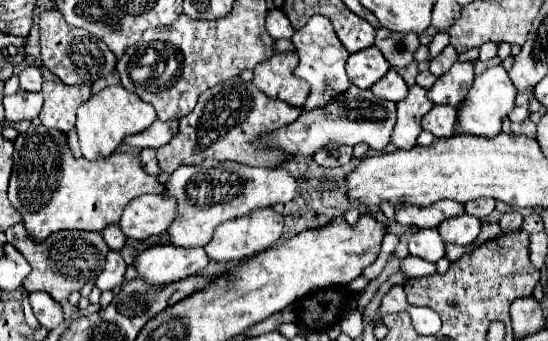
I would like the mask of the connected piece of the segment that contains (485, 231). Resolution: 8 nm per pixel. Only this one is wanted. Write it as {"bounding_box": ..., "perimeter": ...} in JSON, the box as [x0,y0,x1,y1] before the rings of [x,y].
{"bounding_box":[472,221,504,247],"perimeter":[[[494,221],[494,223],[482,223],[482,229],[480,229],[480,235],[476,237],[476,241],[472,241],[474,247],[478,245],[484,245],[486,241],[494,239],[494,237],[500,237],[504,231],[500,229],[500,225]]]}

